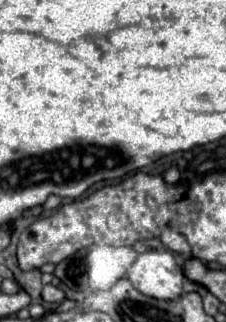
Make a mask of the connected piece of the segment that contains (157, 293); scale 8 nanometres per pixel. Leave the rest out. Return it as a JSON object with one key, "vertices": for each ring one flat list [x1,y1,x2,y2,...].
{"vertices":[[150,250,136,258,126,278,138,292,158,300,174,300,182,294,182,268,168,250]]}

